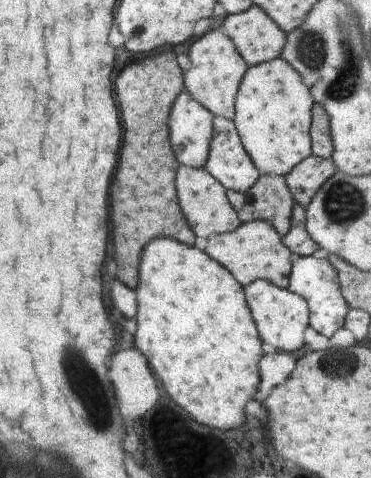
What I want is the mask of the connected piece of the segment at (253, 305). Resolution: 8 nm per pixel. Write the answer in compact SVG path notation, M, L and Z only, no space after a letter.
M257 279L244 286L244 294L247 296L248 306L252 311L252 317L257 323L257 330L262 342L271 344L278 351L298 351L305 347L305 329L309 326L309 309L307 301L299 295L282 289L272 282Z

